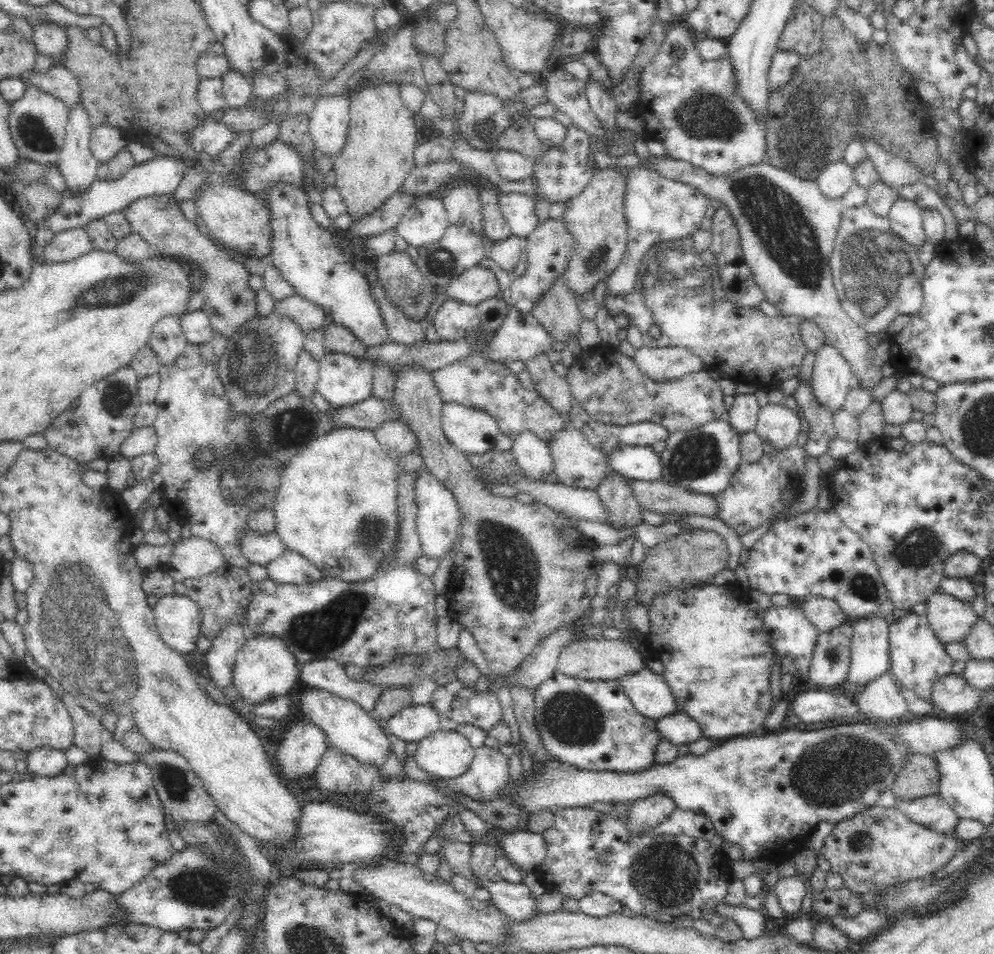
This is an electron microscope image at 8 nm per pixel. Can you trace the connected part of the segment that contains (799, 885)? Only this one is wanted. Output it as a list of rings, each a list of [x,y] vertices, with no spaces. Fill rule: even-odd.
[[[797,875],[779,878],[775,893],[785,916],[797,916],[806,911],[809,886]]]

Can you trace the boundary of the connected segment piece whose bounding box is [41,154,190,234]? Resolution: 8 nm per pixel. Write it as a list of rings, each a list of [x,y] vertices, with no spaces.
[[[168,154],[157,156],[154,160],[135,164],[121,178],[106,181],[98,179],[90,186],[90,189],[82,195],[74,195],[68,188],[62,193],[62,202],[48,218],[41,223],[54,231],[54,234],[71,228],[83,228],[88,222],[100,219],[104,215],[124,211],[134,200],[152,195],[172,195],[178,188],[182,178],[186,176],[190,166],[182,160],[174,159]]]

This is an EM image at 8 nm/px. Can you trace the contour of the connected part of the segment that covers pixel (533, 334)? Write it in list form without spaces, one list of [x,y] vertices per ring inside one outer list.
[[[510,309],[502,326],[488,340],[482,357],[492,361],[525,361],[552,348],[552,335],[530,312]]]

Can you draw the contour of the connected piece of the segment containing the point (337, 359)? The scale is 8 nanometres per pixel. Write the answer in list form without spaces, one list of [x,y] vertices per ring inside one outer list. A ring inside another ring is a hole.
[[[326,353],[319,360],[317,392],[329,402],[333,408],[352,406],[373,396],[374,366],[365,358],[356,358],[348,354]]]

